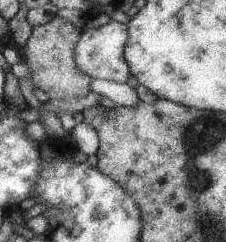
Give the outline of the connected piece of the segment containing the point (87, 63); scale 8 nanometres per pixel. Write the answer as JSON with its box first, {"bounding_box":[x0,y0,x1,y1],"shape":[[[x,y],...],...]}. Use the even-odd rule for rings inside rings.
{"bounding_box":[73,19,130,84],"shape":[[[112,19],[98,28],[82,28],[73,47],[73,59],[77,69],[90,78],[109,80],[125,84],[130,75],[123,57],[123,48],[127,39],[127,25]]]}

